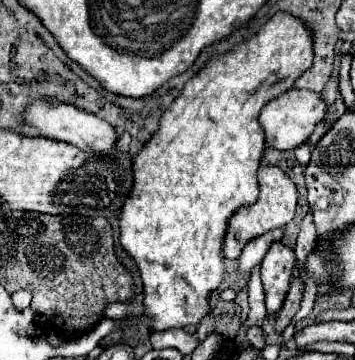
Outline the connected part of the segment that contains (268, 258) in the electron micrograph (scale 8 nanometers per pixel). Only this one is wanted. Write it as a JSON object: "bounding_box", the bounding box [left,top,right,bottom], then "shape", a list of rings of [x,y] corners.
{"bounding_box":[260,241,296,305],"shape":[[[274,241],[262,259],[260,277],[262,277],[264,293],[280,293],[280,305],[290,287],[294,261],[296,261],[294,251],[282,241]]]}

